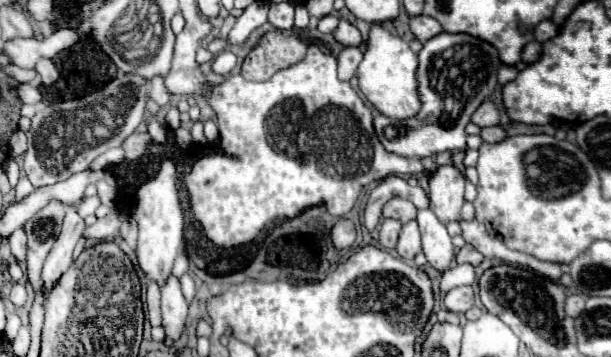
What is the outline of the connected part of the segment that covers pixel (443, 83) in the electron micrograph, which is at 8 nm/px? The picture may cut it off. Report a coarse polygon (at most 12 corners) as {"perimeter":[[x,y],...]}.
{"perimeter":[[464,33],[418,51],[420,111],[376,115],[386,151],[466,149],[496,89],[498,51]]}

